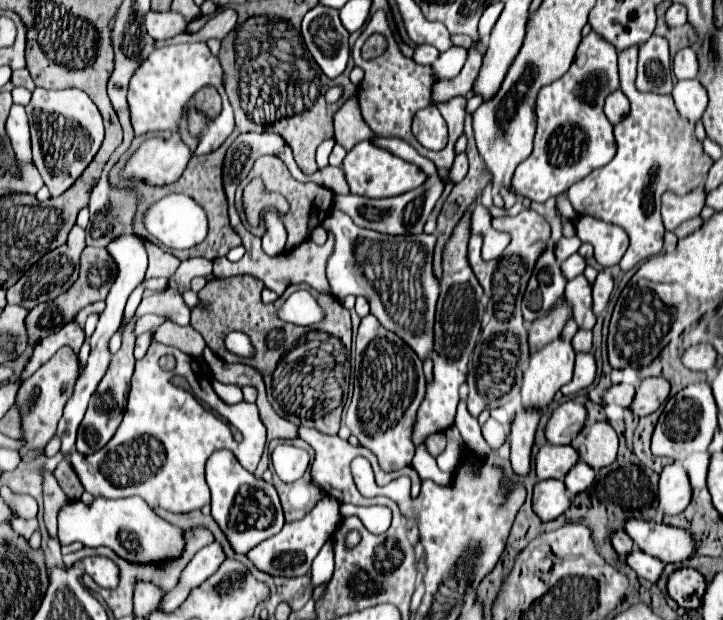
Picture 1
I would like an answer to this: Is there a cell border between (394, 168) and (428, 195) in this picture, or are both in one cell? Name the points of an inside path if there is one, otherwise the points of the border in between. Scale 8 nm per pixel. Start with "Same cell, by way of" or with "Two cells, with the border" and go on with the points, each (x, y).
Two cells, with the border (387, 198), (400, 196), (415, 190), (415, 188), (422, 187), (426, 180), (426, 174), (418, 166), (378, 146)

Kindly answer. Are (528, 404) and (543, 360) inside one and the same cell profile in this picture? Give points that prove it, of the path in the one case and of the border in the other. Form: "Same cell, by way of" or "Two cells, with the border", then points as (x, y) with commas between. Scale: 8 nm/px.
Same cell, by way of (534, 395)

